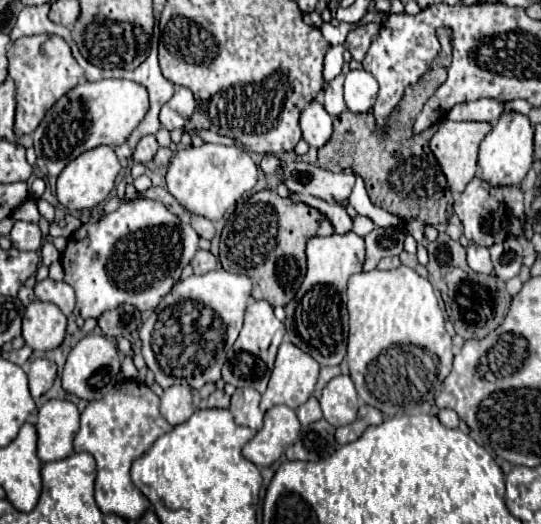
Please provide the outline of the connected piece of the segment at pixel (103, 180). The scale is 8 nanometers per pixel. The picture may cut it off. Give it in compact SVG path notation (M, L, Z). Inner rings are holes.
M95 147L93 151L81 153L73 159L57 179L57 199L69 211L83 211L97 207L113 189L115 179L119 175L119 159L111 147Z

